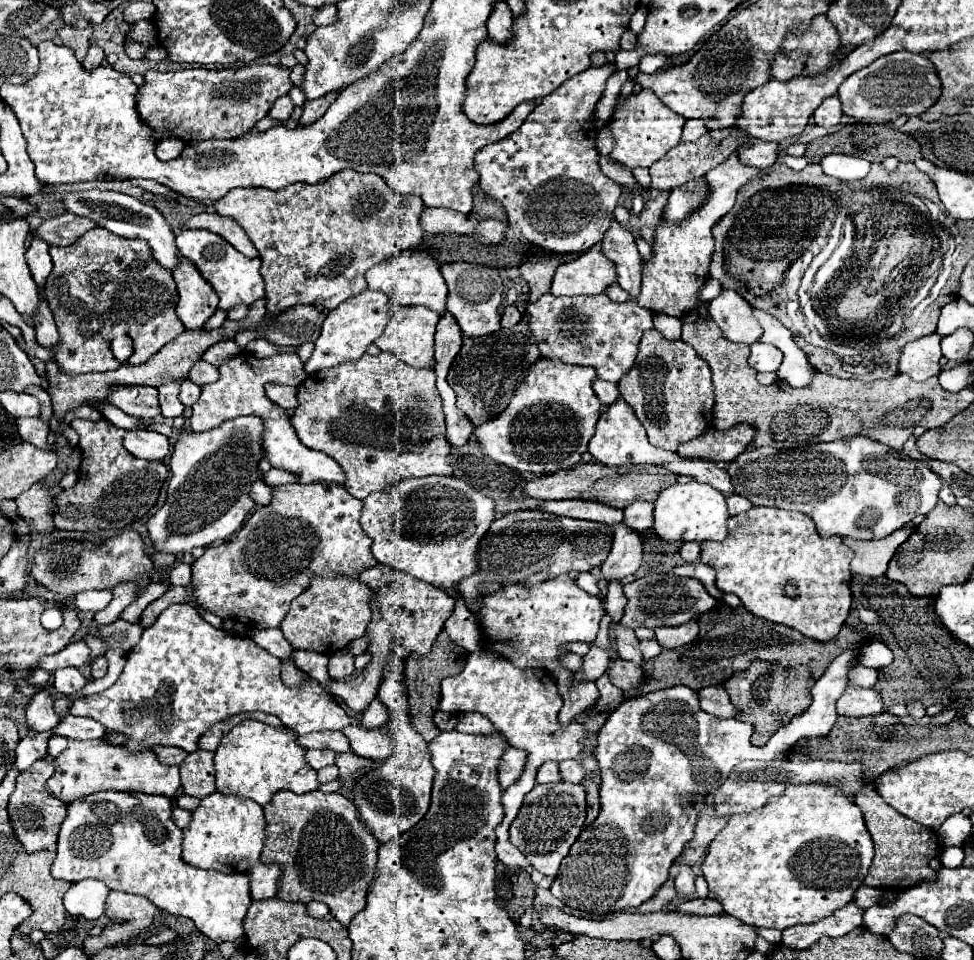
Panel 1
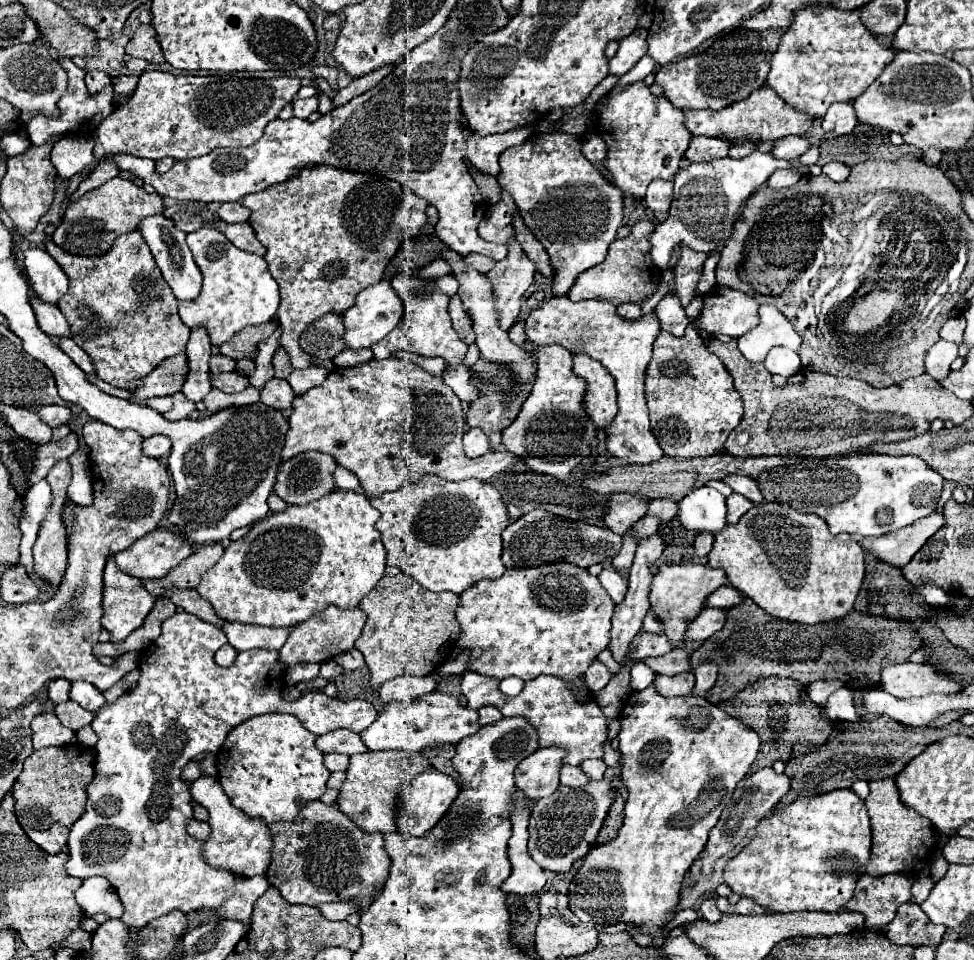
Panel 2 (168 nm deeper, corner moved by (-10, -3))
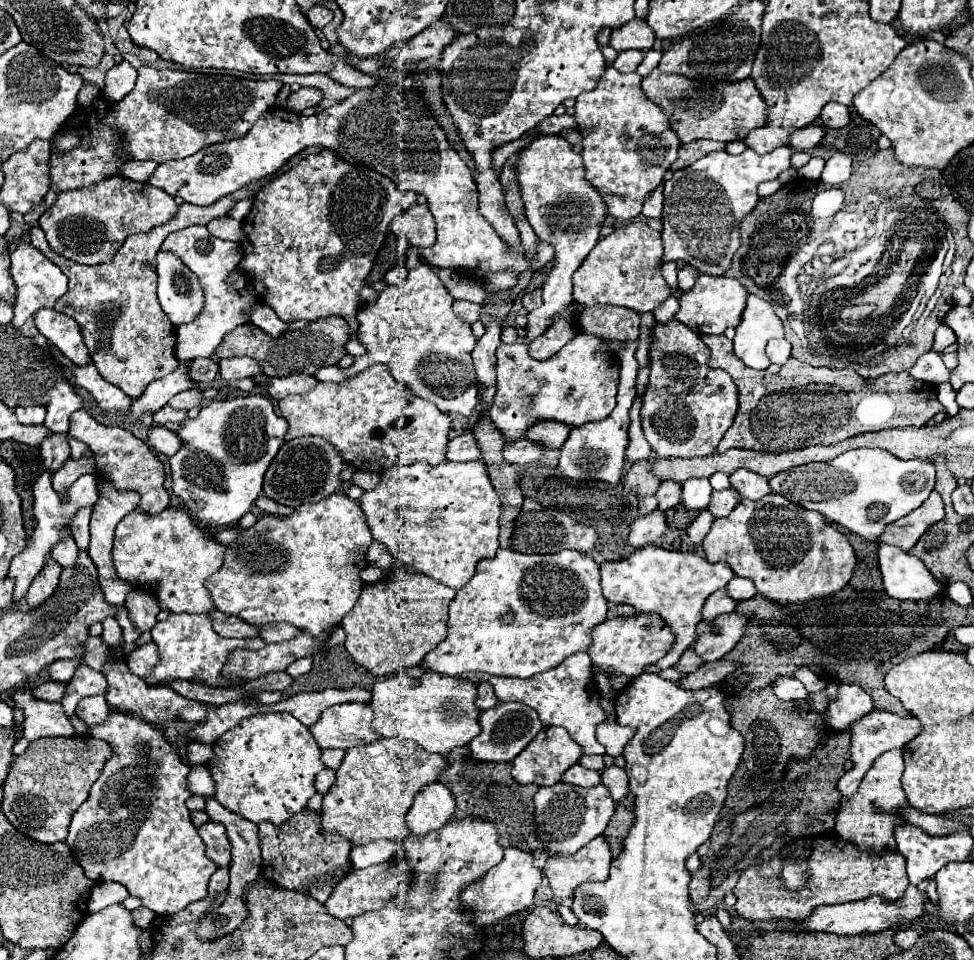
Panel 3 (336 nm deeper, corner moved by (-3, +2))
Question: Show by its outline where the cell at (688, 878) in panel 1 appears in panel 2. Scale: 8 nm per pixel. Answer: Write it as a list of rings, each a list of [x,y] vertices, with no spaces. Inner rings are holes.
[[[704,898],[704,900],[700,902],[698,910],[702,912],[704,918],[708,918],[708,922],[716,922],[716,920],[720,920],[720,916],[722,916],[722,914],[718,912],[716,904],[714,904],[714,898]]]

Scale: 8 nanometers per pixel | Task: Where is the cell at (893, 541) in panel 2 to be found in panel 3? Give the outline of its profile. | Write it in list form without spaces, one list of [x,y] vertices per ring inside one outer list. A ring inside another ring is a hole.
[[[933,491],[929,495],[929,499],[919,509],[915,509],[909,515],[901,517],[899,521],[889,523],[887,529],[885,529],[885,533],[881,535],[881,541],[889,543],[889,545],[897,545],[903,551],[909,551],[915,545],[915,541],[931,525],[935,525],[937,521],[943,519],[943,515],[945,515],[945,511],[943,511],[941,495],[937,491]]]

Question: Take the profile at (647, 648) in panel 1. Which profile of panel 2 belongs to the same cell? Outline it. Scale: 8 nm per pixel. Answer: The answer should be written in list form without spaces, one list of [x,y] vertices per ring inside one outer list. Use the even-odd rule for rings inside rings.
[[[638,634],[630,644],[630,656],[640,662],[646,656],[662,656],[672,650],[672,644],[668,642],[666,634]]]

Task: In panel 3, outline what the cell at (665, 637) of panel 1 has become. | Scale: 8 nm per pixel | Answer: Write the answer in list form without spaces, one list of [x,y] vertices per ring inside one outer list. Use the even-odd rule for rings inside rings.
[[[719,589],[715,591],[707,601],[705,601],[705,607],[703,607],[703,619],[707,621],[713,621],[713,617],[721,615],[721,613],[731,613],[735,611],[737,607],[737,601],[733,601],[725,589]]]

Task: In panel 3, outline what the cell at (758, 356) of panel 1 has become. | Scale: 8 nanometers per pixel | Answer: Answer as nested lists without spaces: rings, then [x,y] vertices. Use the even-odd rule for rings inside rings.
[[[771,339],[767,343],[767,357],[771,363],[783,365],[791,355],[791,343],[787,339]]]

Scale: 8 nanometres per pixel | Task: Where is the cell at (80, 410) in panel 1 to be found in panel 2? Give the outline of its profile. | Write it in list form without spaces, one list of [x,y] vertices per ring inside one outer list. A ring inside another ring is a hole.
[[[40,406],[38,416],[50,426],[62,426],[72,420],[72,410],[68,406]]]

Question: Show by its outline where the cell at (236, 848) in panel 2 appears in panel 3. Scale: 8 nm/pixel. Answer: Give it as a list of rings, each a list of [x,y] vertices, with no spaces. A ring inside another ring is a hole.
[[[205,765],[193,767],[187,779],[189,779],[189,791],[193,795],[201,795],[201,797],[213,797],[215,795],[215,785],[213,785],[211,773]]]

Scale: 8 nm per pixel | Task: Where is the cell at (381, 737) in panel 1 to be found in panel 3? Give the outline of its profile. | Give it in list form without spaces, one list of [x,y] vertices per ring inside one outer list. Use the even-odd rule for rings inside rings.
[[[397,673],[379,681],[373,687],[371,707],[375,713],[373,729],[381,737],[401,737],[415,741],[429,753],[449,753],[455,747],[469,745],[469,741],[481,733],[479,709],[475,705],[477,685],[463,677],[449,677],[441,673],[425,673],[417,679],[407,673]]]

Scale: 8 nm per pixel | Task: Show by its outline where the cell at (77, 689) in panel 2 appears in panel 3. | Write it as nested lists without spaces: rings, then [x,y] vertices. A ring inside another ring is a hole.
[[[103,695],[85,697],[79,701],[75,715],[87,725],[87,731],[91,731],[95,725],[99,725],[99,721],[105,721],[105,717],[109,715],[109,705]]]

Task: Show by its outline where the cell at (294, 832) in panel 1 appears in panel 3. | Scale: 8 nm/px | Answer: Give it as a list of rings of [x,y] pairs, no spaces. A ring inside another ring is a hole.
[[[303,809],[295,817],[291,817],[285,825],[273,823],[259,823],[259,839],[261,839],[261,875],[275,883],[277,887],[293,889],[293,891],[307,891],[313,883],[323,883],[327,873],[337,867],[349,867],[349,851],[351,843],[345,837],[325,837],[321,833],[321,815],[309,809]]]

